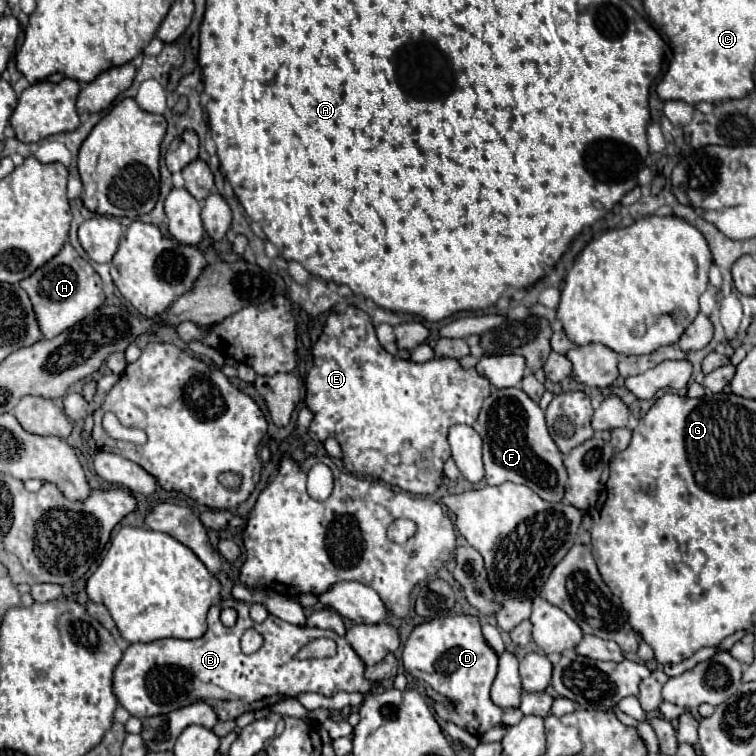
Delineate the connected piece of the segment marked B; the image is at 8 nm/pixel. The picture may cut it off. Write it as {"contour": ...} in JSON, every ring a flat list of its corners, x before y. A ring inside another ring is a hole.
{"contour":[[222,600,208,612,208,630,198,640,178,640,164,638,148,644,130,644,124,652,120,664,114,670,114,694,118,702,136,718,150,718,156,714,168,714,172,710,190,706,198,700,198,682,218,686,228,692,224,700,208,702,220,720,234,720,236,716,272,706,270,700,278,698,298,698,304,692,316,692,322,696,334,696,336,692,360,692,368,694,372,682,364,676,366,664,358,658,354,648,346,638,332,630,320,630,308,626,294,626,276,616,268,616,262,624,256,624,256,632,264,638,264,644,254,654,244,654,240,648,240,638,244,630,254,628,254,620,248,614,248,606,240,600],[224,608,234,608,238,620,232,628,224,626,220,612],[314,638,332,638,338,644,338,652,324,660,298,660,296,654],[260,702,262,704,254,704]]}

